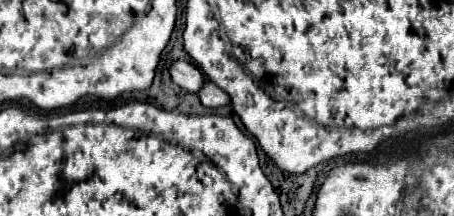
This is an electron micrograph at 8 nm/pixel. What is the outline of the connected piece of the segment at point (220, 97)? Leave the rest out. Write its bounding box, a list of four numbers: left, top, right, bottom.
[197,82,229,108]

